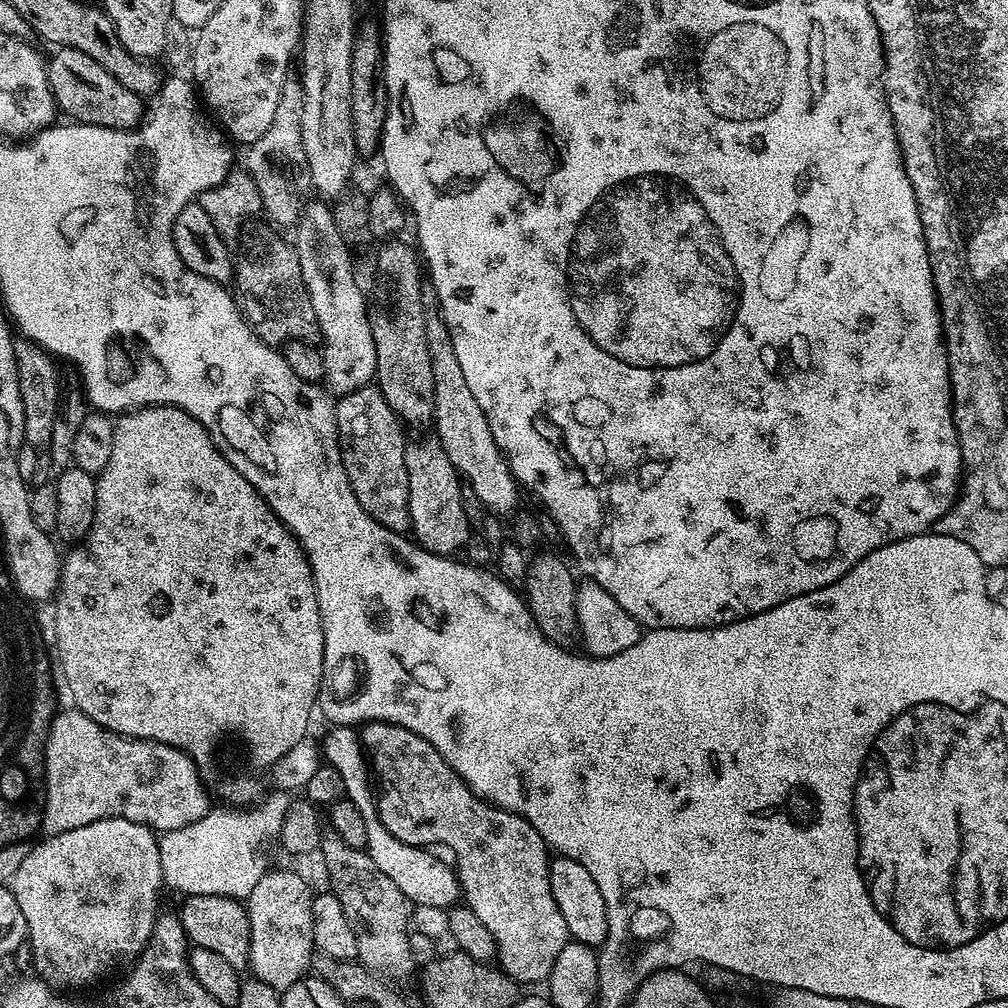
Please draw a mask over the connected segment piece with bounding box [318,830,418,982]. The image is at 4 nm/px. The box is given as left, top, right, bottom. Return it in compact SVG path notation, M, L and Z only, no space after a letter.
M331 830L321 831L318 856L324 859L330 891L338 898L346 918L356 927L356 951L360 963L388 982L400 982L418 967L410 950L410 905L408 899L374 866L363 848L349 846Z

